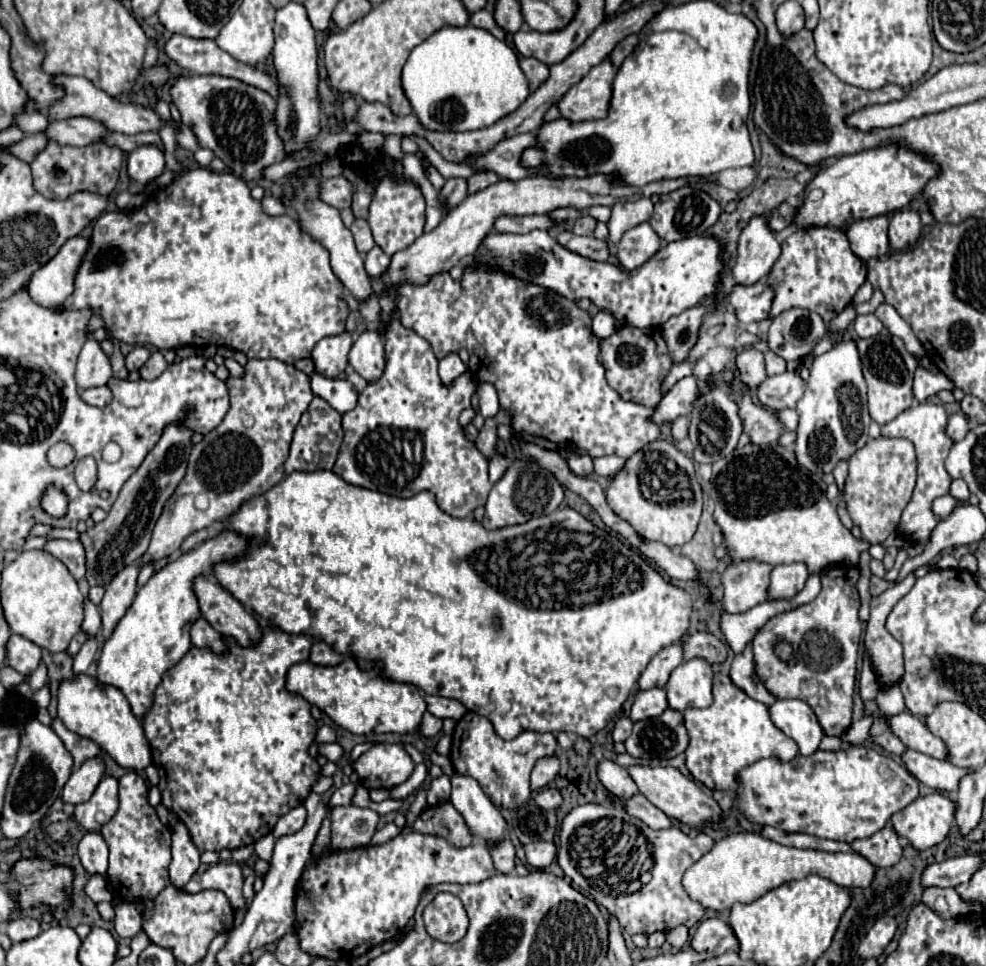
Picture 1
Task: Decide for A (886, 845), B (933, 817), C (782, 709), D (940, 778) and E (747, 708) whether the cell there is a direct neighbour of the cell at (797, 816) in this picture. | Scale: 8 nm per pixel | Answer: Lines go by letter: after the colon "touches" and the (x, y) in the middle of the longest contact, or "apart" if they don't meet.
A: touches (869, 836)
B: touches (903, 807)
C: touches (808, 754)
D: touches (910, 772)
E: touches (760, 760)

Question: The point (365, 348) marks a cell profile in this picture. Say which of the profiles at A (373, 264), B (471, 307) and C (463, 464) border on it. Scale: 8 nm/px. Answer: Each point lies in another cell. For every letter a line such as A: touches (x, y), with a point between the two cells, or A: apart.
A: apart
B: apart
C: touches (385, 358)

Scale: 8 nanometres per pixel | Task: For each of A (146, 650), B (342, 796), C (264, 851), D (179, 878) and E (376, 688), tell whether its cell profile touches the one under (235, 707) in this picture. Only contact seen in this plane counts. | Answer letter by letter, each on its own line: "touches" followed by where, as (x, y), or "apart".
A: touches (161, 679)
B: apart
C: touches (261, 837)
D: touches (190, 836)
E: touches (296, 692)

